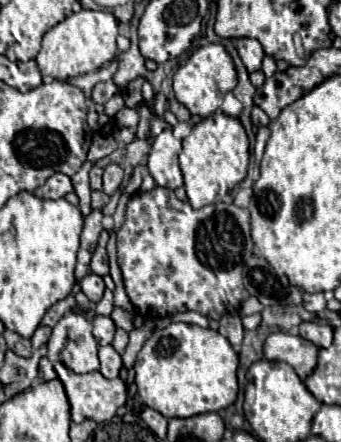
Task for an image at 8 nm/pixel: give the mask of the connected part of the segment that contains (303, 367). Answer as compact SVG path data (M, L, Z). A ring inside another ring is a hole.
M284 332L268 336L264 342L264 356L266 360L290 364L302 380L306 380L318 364L318 348L312 342Z

